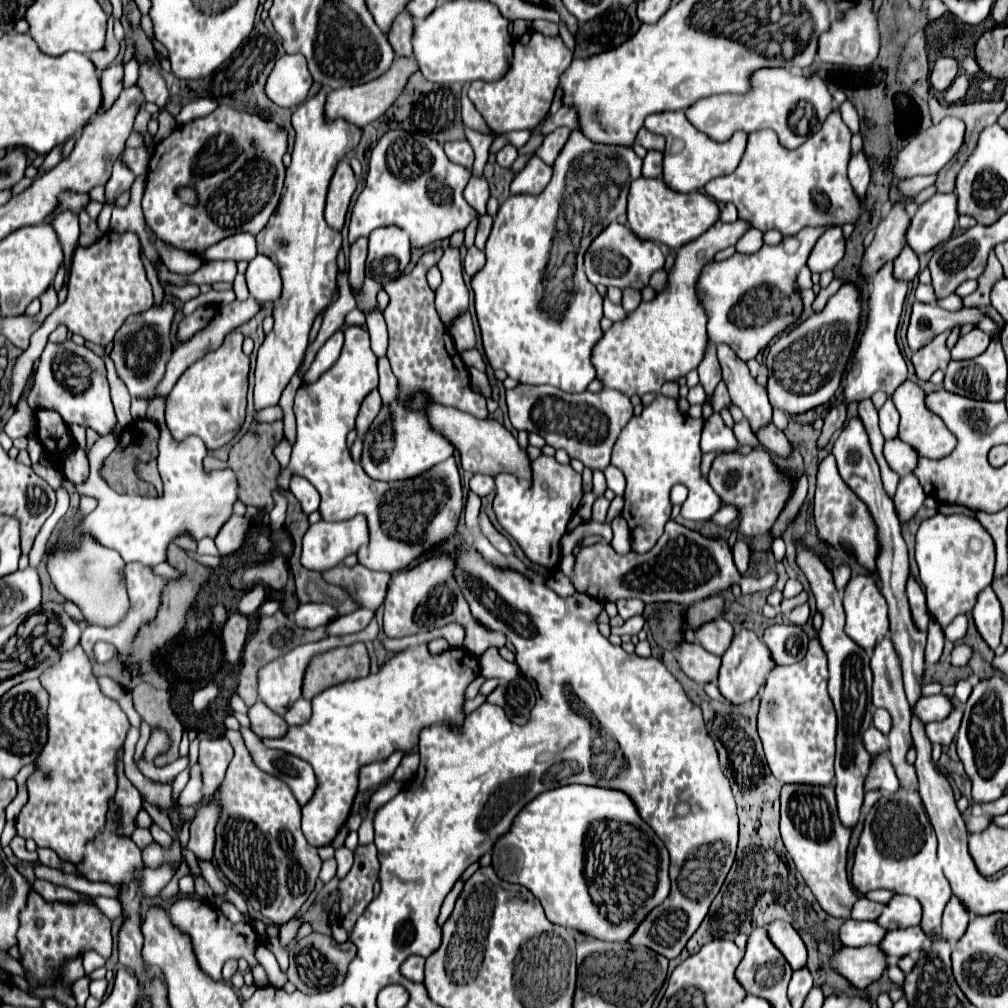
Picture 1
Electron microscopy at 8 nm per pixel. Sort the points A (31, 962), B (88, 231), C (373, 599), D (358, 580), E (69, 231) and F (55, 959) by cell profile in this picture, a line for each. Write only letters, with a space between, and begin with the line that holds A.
A F
B
C D
E

